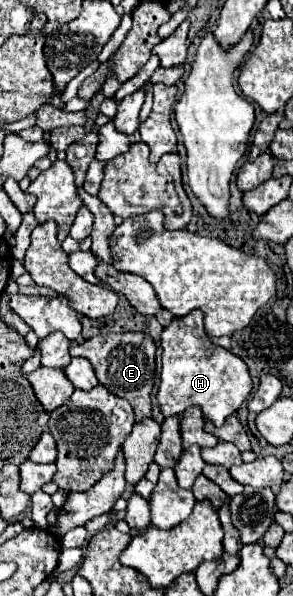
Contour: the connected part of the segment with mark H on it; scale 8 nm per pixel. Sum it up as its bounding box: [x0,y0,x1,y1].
[158,310,252,426]

